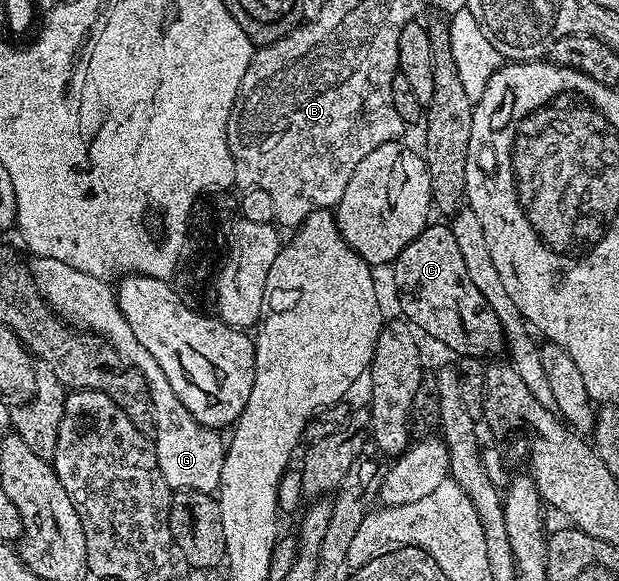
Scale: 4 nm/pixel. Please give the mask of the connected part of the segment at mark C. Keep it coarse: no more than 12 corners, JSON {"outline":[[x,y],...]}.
{"outline":[[448,223],[392,262],[406,321],[465,358],[493,358],[503,326]]}

